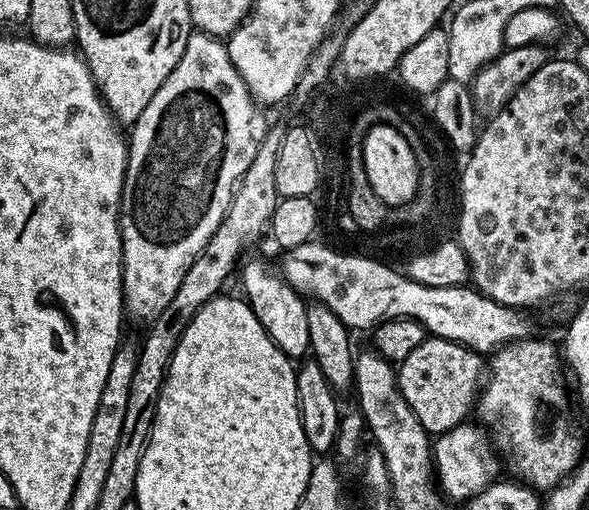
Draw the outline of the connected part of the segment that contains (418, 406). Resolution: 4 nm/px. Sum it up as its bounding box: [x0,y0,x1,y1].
[400,336,484,432]

